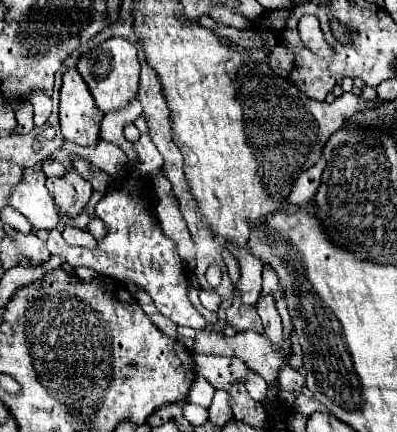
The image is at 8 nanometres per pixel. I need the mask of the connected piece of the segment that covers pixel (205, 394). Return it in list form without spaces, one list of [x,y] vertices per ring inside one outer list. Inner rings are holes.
[[[198,377],[194,379],[190,391],[188,391],[188,397],[186,401],[188,403],[194,403],[204,408],[209,408],[213,399],[213,395],[216,389],[208,383],[203,377]]]

